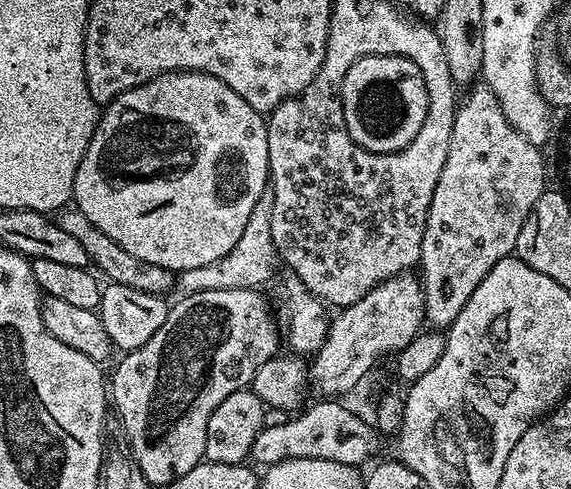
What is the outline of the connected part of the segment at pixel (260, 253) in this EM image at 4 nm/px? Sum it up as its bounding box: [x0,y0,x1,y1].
[177,186,280,294]

